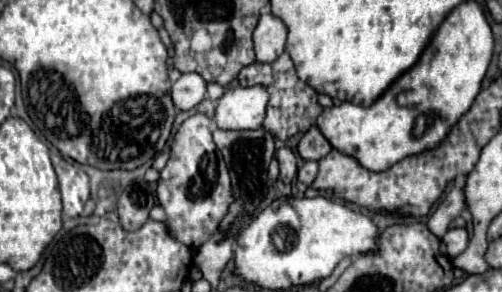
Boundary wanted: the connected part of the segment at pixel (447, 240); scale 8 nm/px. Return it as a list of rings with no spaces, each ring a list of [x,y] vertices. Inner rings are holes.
[[[450,229],[444,237],[442,237],[442,251],[450,257],[456,257],[458,253],[462,253],[468,245],[468,231],[466,229]]]

